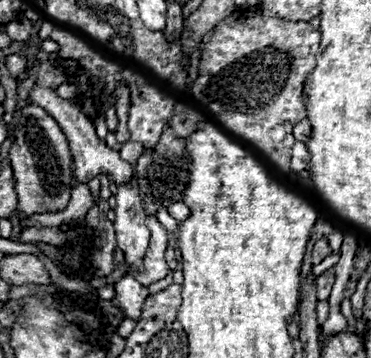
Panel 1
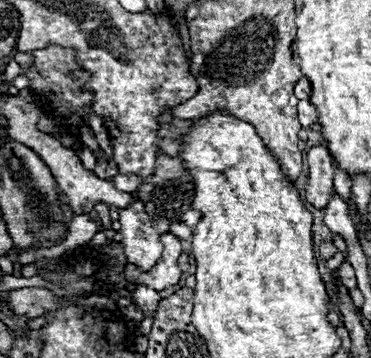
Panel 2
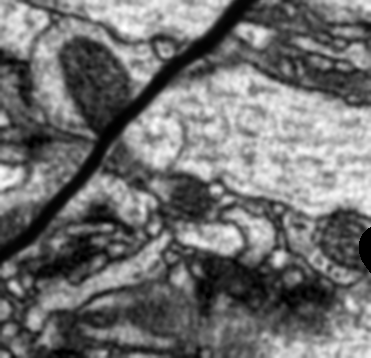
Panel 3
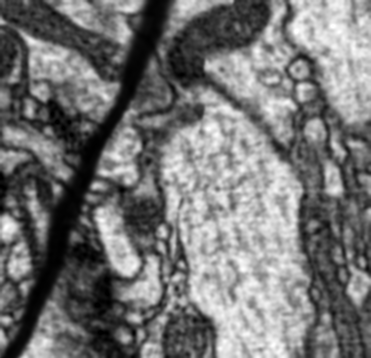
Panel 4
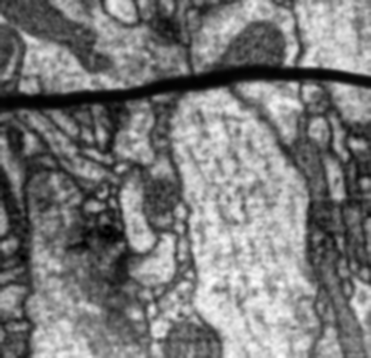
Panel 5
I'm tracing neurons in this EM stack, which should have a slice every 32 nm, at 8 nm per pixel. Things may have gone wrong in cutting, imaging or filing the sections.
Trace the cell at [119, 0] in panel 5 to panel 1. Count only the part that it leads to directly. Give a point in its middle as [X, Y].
[152, 10]

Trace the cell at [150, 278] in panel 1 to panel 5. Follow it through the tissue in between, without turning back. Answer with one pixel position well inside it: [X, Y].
[153, 270]

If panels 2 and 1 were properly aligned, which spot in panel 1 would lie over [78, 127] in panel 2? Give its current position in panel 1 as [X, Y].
[100, 92]

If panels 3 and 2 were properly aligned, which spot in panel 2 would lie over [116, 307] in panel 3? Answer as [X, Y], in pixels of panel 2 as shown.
[32, 175]

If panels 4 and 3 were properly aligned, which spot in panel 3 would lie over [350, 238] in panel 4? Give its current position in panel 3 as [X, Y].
[312, 43]

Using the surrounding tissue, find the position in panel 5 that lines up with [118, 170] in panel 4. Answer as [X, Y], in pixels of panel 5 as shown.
[135, 148]

